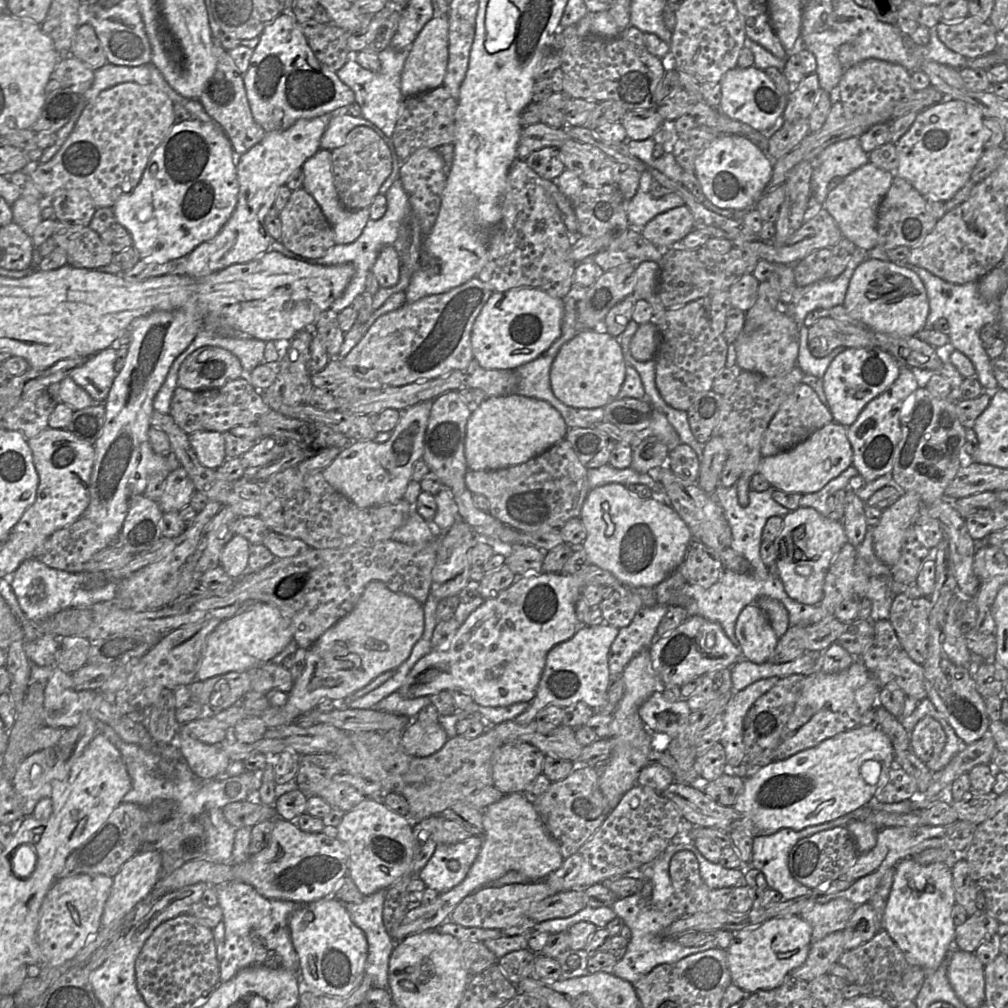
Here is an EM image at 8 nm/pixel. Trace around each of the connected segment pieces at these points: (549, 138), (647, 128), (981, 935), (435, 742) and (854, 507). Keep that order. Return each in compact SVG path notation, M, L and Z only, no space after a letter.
M541 121L524 126L517 146L518 159L526 159L530 153L543 147L559 149L570 138L562 128L552 128Z
M650 108L647 110L627 110L626 113L621 118L620 122L625 127L628 139L632 140L645 140L653 136L653 134L662 127L664 122L674 122L674 121L665 121L663 117L656 111L655 108Z
M979 910L966 921L955 927L955 947L959 950L974 953L977 947L993 934L997 934L999 922L985 910Z
M412 720L402 733L402 747L415 757L427 757L439 751L448 737L439 723L427 725Z
M849 486L846 490L846 506L843 526L849 543L858 547L867 532L868 524L865 517L865 502Z

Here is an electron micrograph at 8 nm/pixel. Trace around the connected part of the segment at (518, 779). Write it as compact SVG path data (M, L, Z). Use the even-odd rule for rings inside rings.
M526 742L499 748L493 757L493 786L504 795L520 793L540 774L545 754Z

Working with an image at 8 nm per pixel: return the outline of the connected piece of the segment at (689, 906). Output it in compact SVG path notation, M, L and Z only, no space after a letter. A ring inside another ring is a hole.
M693 852L675 853L669 872L675 897L684 904L685 913L693 915L727 909L733 888L709 888L700 876L699 862Z

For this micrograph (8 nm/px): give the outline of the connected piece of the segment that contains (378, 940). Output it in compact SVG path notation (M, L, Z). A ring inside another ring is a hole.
M386 889L364 896L359 904L343 903L350 914L352 921L364 932L368 942L368 957L365 974L373 983L373 987L388 989L389 987L389 960L396 941L387 933L383 922L383 907L386 899Z

